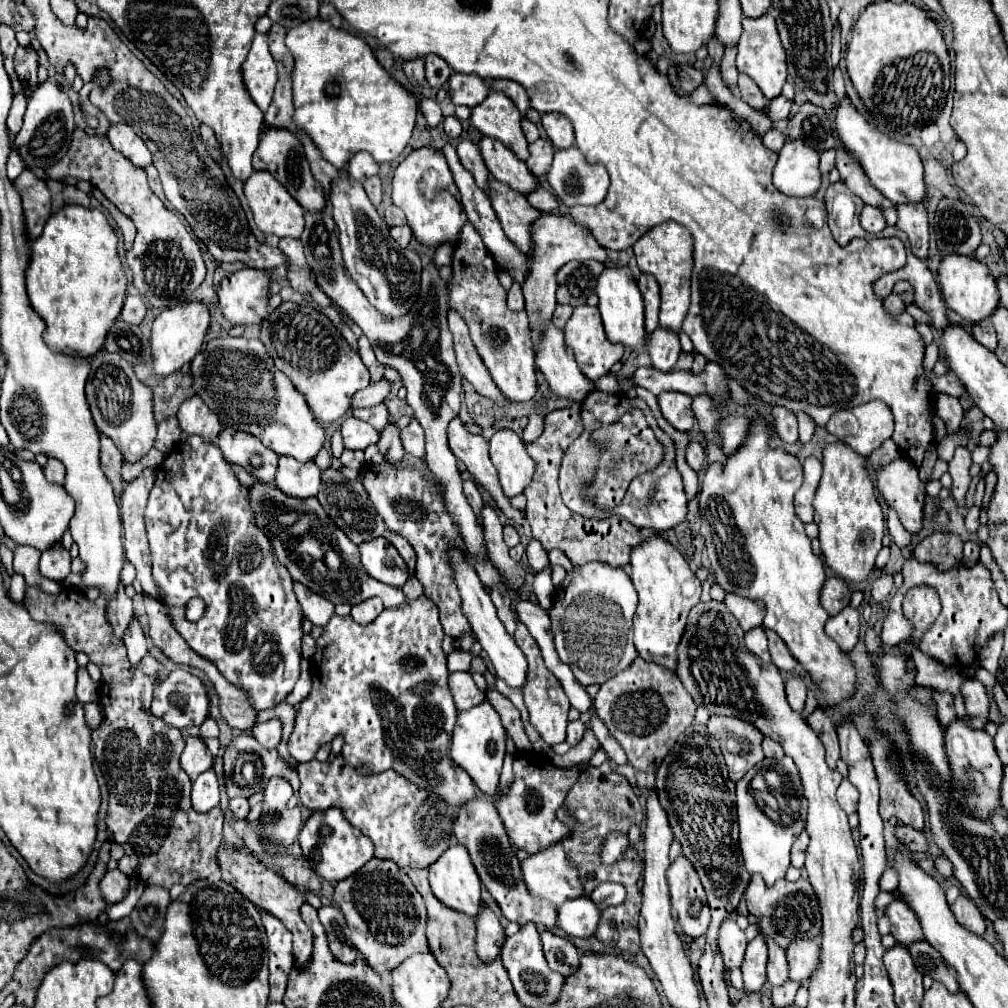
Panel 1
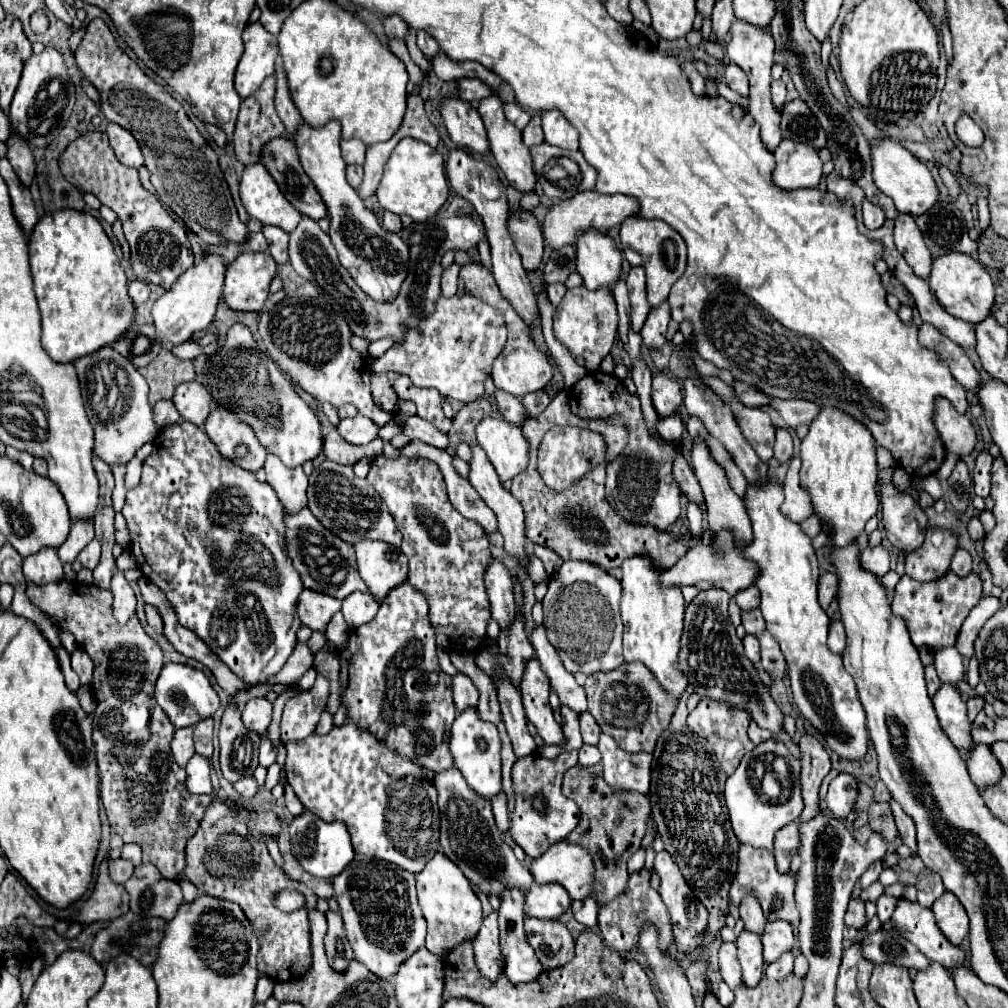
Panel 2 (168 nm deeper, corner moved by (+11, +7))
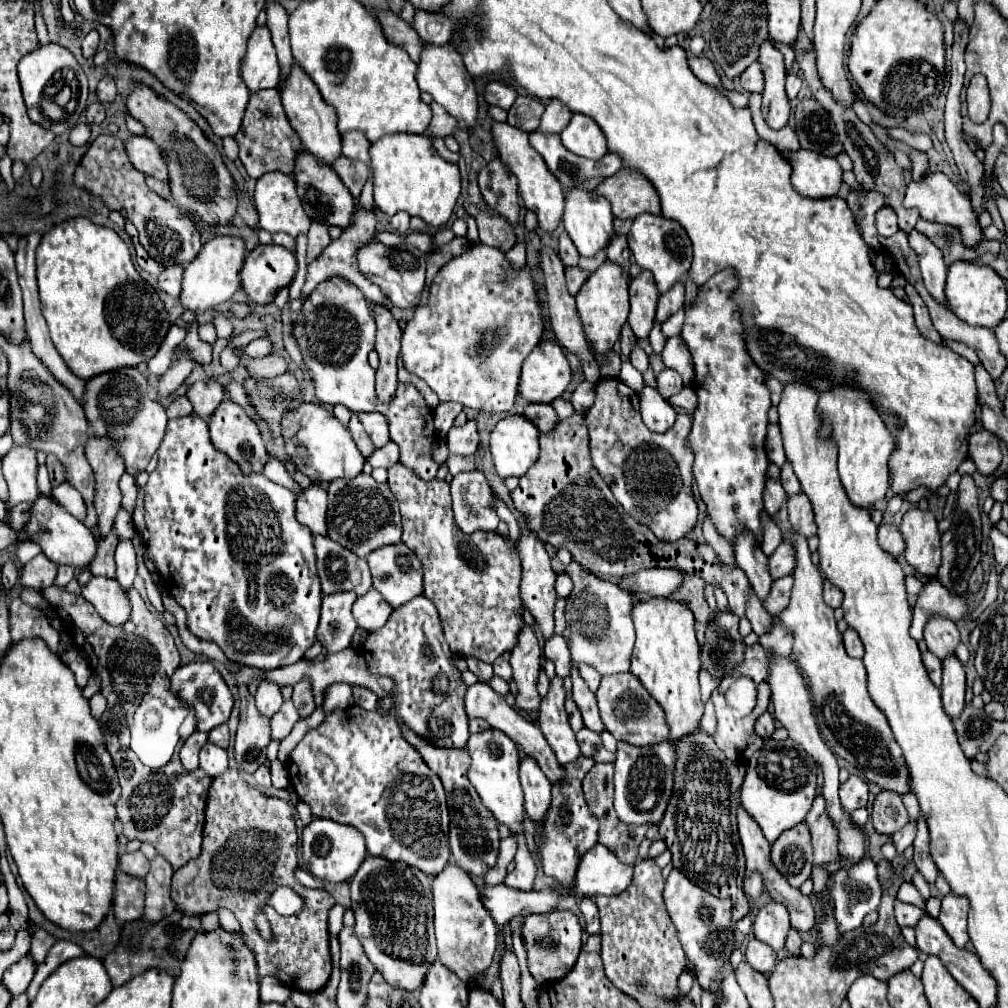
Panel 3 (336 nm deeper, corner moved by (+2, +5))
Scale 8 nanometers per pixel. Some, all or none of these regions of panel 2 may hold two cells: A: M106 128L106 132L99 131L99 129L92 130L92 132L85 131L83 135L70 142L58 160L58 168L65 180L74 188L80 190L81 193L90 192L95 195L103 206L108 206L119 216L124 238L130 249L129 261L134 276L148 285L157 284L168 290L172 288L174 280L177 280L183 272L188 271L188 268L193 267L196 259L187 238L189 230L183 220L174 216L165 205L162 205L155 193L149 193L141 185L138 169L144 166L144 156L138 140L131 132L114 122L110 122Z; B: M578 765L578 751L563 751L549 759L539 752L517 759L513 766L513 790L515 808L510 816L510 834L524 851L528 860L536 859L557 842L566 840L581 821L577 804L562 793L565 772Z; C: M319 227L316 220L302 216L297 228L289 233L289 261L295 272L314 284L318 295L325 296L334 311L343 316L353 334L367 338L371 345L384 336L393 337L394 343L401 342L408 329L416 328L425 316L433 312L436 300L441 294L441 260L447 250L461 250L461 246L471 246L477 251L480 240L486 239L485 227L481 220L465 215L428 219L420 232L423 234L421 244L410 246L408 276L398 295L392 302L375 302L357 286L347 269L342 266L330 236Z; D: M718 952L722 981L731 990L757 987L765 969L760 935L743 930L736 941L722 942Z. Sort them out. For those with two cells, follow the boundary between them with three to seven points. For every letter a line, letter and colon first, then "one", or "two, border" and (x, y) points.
A: two, border (106, 132), (114, 155), (124, 165), (137, 169)
B: one
C: one
D: two, border (734, 941), (739, 964), (744, 986)

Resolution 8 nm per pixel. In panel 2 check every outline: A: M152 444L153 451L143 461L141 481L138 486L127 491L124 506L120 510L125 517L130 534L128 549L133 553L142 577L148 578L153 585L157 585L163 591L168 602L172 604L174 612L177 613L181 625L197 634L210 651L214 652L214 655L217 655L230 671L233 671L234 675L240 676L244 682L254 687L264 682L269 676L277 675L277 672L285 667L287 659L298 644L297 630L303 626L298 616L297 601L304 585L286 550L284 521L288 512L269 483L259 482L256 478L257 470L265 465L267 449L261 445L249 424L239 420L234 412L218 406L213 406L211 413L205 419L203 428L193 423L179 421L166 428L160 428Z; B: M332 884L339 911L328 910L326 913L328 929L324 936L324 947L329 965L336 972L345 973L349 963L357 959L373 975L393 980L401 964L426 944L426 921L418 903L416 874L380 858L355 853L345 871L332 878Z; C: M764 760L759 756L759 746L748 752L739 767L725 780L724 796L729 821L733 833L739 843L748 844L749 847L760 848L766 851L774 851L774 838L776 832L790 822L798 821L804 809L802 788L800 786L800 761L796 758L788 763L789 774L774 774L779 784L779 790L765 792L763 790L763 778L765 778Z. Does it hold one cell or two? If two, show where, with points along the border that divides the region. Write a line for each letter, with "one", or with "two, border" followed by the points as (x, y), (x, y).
A: two, border (203, 428), (206, 435), (222, 454), (234, 463), (255, 473)
B: two, border (337, 912), (340, 914), (348, 944), (355, 958)
C: one

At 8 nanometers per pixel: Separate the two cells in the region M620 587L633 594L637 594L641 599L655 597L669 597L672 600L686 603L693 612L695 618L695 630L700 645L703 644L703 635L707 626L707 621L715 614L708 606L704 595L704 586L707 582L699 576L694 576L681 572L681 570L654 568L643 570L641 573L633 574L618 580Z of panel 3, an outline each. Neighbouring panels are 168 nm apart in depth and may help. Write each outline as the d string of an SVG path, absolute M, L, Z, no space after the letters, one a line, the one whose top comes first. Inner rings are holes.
M654 568L619 579L618 583L641 599L669 597L683 589L685 575L681 570Z
M685 575L685 585L677 593L669 596L672 600L686 603L695 618L695 630L700 645L703 644L703 635L707 621L715 614L708 606L704 595L704 586L707 582L699 576Z

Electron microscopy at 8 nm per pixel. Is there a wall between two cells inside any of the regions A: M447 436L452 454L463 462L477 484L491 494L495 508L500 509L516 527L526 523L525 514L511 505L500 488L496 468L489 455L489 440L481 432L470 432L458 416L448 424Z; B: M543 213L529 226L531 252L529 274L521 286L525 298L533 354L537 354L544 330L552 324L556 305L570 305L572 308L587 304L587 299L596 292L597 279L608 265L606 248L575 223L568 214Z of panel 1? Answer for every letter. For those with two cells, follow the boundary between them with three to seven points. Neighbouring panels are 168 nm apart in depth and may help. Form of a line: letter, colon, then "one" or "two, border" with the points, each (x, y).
A: one
B: two, border (605, 265), (595, 259), (572, 259), (566, 262), (555, 273), (555, 299), (557, 303)

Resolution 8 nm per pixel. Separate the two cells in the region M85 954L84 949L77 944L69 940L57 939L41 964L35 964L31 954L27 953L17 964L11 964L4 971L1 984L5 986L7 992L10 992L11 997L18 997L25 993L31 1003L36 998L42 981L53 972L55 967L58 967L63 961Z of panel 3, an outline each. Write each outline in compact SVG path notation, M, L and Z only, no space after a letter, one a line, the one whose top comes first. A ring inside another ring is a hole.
M57 939L57 942L50 948L45 960L43 960L41 964L36 964L36 973L34 973L25 993L27 994L29 1003L33 1002L34 998L36 998L36 993L38 989L40 989L42 981L53 972L55 967L58 967L63 961L70 960L77 956L81 957L85 954L84 949L77 944L73 944L73 942L69 942L69 940Z
M27 953L17 964L11 964L4 971L1 984L5 986L7 992L10 992L11 997L18 997L20 994L26 993L26 989L28 989L30 981L37 970L34 961L31 954Z

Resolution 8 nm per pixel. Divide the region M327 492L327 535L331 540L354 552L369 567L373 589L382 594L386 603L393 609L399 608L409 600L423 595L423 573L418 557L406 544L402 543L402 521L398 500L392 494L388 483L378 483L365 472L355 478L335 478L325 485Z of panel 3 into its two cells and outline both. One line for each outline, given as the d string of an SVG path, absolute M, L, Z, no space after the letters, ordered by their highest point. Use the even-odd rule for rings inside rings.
M365 472L355 478L335 478L325 485L327 492L327 535L345 546L364 561L365 557L381 546L402 543L402 521L398 500L388 483L378 483Z
M406 544L381 546L370 552L364 559L369 567L373 589L382 594L386 603L393 609L399 608L409 600L423 595L423 573L418 557Z

